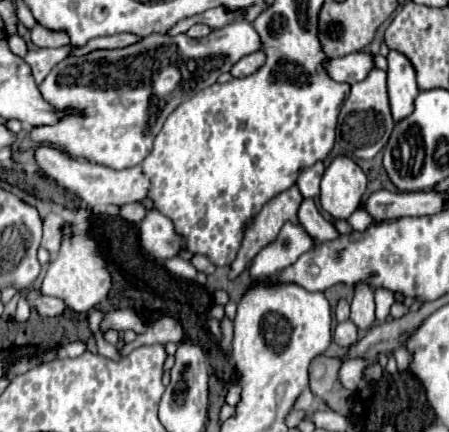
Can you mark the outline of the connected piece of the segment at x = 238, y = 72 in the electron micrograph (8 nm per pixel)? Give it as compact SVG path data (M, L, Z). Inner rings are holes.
M255 51L255 53L243 57L239 63L235 63L235 67L231 69L231 75L233 77L253 75L259 67L263 67L263 63L265 63L265 53L263 51Z

